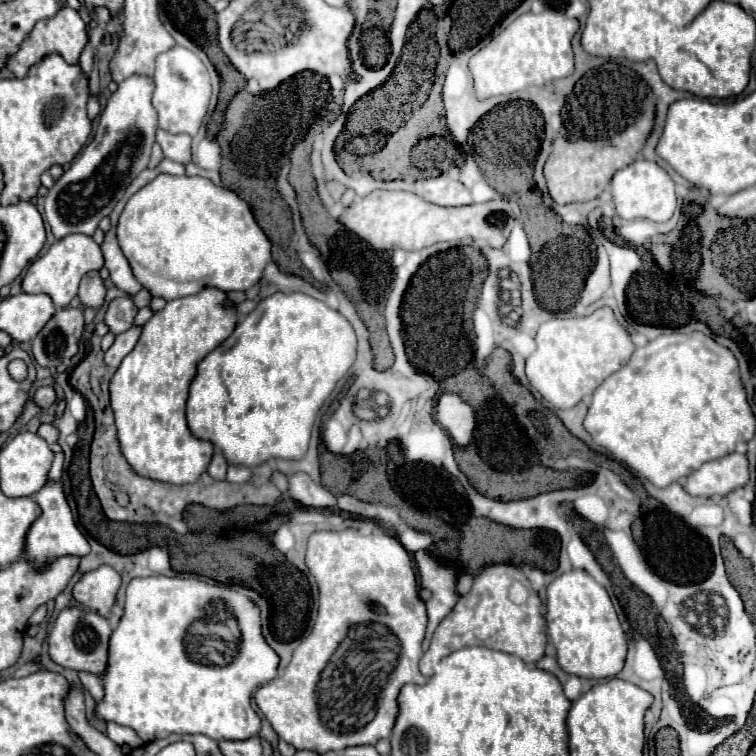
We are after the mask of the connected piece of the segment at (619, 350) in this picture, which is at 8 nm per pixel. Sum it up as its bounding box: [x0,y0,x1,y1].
[525,308,633,408]

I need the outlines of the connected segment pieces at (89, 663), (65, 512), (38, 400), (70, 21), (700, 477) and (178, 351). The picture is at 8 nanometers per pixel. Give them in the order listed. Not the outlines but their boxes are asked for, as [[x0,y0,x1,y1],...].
[[47,606,111,674],[23,482,89,568],[33,386,57,410],[5,6,87,76],[685,452,749,498],[109,288,235,486]]

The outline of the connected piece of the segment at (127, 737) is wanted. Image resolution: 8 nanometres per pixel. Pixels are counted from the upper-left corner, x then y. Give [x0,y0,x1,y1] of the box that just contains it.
[107,724,141,748]

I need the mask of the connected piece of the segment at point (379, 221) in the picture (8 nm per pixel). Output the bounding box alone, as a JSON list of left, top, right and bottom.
[337,190,519,250]

